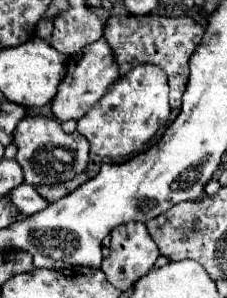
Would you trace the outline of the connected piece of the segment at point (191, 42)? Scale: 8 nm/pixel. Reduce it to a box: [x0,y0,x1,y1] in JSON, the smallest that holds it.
[103,16,203,108]

